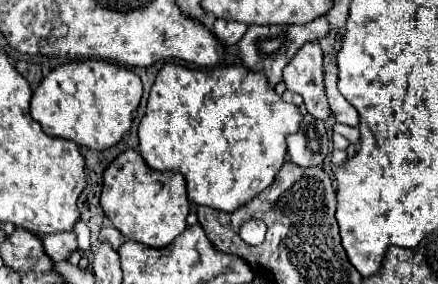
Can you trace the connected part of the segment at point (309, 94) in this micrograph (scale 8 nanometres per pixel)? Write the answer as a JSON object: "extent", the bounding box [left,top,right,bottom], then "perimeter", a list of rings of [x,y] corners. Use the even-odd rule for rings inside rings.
{"extent":[284,41,330,119],"perimeter":[[[318,41],[304,43],[292,61],[284,67],[284,83],[288,91],[294,91],[304,97],[308,113],[316,119],[328,119],[330,109],[324,95],[322,81],[322,49]]]}

